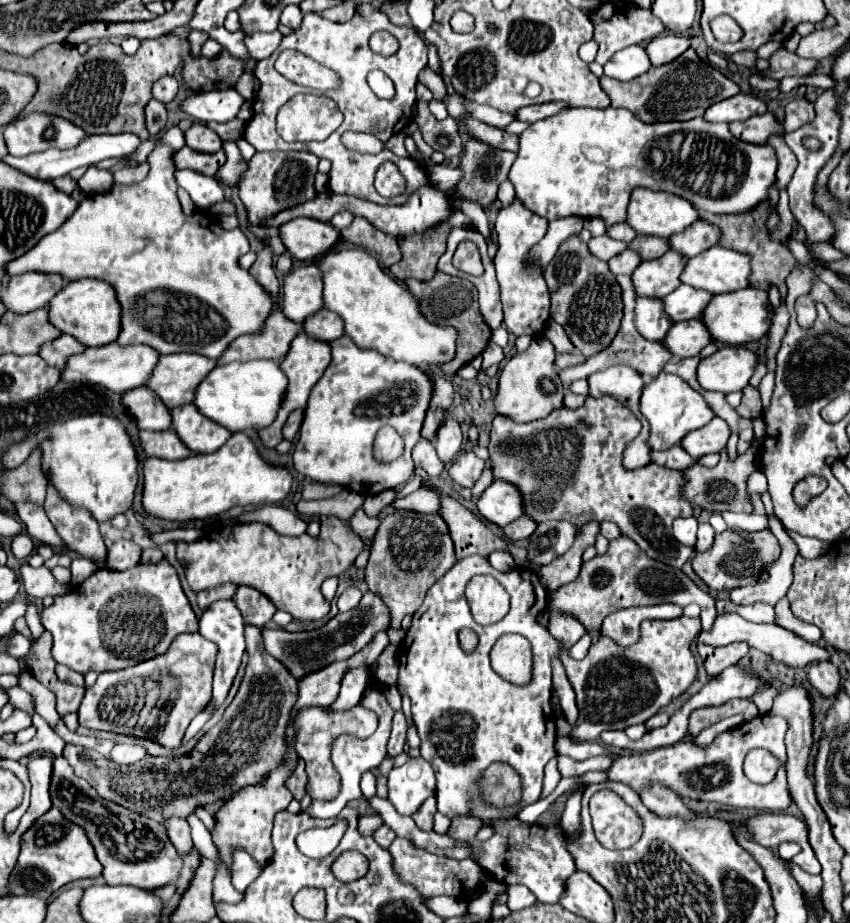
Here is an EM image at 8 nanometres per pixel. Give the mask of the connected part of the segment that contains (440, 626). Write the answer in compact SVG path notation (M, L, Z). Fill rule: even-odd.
M466 556L426 592L422 606L414 614L412 628L398 648L398 688L412 700L412 716L422 740L422 758L432 764L436 774L438 812L448 818L478 818L482 822L476 834L478 840L492 838L496 834L494 822L512 820L524 806L538 800L538 794L542 792L542 770L548 760L557 755L555 715L550 704L550 658L558 652L558 642L548 628L536 622L536 616L546 608L546 598L548 594L536 572L522 568L500 572L492 568L484 556ZM482 574L494 576L504 590L510 592L510 612L494 626L474 624L464 596L464 586L472 577ZM462 628L470 628L478 634L478 646L472 652L466 652L460 646L458 632ZM508 632L520 634L532 644L534 674L524 686L506 682L490 666L490 648ZM494 762L504 762L518 772L522 798L516 806L498 808L482 798L478 778Z

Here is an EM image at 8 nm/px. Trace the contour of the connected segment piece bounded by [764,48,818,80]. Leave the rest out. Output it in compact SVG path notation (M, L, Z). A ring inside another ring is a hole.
M786 48L778 50L770 58L770 70L764 72L768 78L782 80L784 76L808 76L818 68L818 60L806 60L798 54L788 52Z

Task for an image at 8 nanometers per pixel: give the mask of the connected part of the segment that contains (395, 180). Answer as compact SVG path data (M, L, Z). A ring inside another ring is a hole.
M384 162L378 172L376 172L376 180L374 180L374 188L380 196L390 198L390 196L400 196L406 190L406 180L402 178L400 170L396 168L396 164L392 162Z

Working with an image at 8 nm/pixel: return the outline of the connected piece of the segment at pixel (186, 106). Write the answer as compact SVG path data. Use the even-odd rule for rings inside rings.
M212 90L212 92L192 92L184 102L180 102L180 110L194 118L196 122L228 122L234 120L244 98L234 90Z

